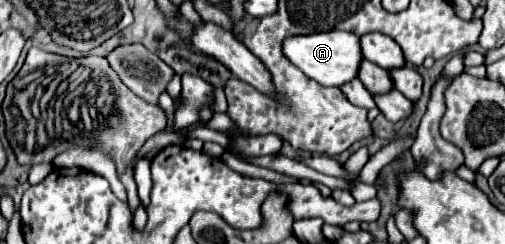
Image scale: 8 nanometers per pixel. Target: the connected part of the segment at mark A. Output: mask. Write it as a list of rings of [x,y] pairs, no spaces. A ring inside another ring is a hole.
[[[328,31],[328,33],[310,33],[310,35],[292,35],[282,43],[284,57],[290,57],[292,65],[296,65],[306,77],[314,79],[324,87],[340,87],[346,81],[354,79],[358,73],[358,65],[362,61],[360,39],[354,33],[346,31]]]

